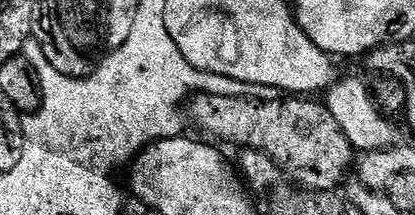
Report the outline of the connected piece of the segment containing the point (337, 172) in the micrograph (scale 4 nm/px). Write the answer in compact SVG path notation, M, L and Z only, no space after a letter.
M197 93L194 94L190 98L189 101L189 117L195 120L195 125L199 129L204 129L205 132L208 133L206 136L208 138L214 139L216 142L219 141L228 141L231 145L239 145L238 147L242 147L243 149L256 149L257 151L261 151L266 157L272 157L274 159L276 165L279 166L280 170L292 173L293 176L296 177L298 184L302 186L304 189L316 189L317 191L325 191L326 193L330 193L332 191L338 190L340 187L339 180L342 179L343 176L346 175L347 172L352 172L353 162L356 160L357 153L356 150L352 149L351 144L349 143L349 139L345 137L341 127L337 125L337 119L333 119L333 115L327 110L326 104L317 102L315 99L307 99L311 101L295 101L299 99L280 99L277 101L254 101L251 97L222 97L221 95L209 95L207 93Z

